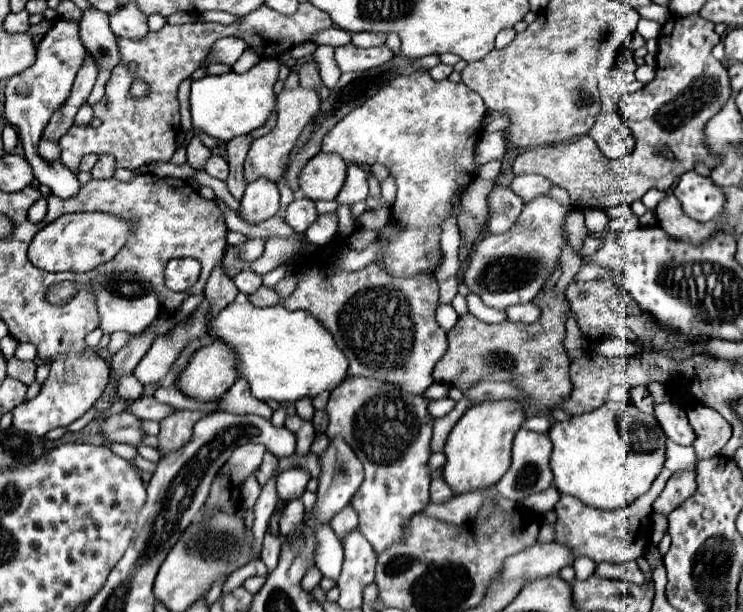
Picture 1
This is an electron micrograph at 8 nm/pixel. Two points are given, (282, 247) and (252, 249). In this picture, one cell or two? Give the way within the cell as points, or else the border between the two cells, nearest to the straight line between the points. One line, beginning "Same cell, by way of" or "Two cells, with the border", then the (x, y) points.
Two cells, with the border (247, 267), (248, 265), (251, 265), (255, 260), (258, 260), (263, 255), (264, 245), (266, 241)

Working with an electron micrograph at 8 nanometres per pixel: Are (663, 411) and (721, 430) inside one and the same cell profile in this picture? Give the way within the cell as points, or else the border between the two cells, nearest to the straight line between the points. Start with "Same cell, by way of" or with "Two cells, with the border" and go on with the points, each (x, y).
Two cells, with the border (685, 407), (687, 418), (689, 419), (689, 422), (692, 424), (692, 427), (694, 428), (694, 431), (697, 435), (693, 447)

